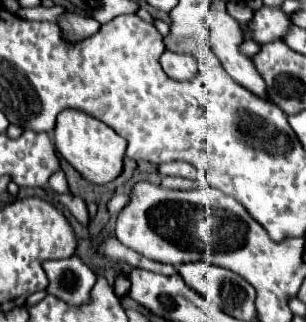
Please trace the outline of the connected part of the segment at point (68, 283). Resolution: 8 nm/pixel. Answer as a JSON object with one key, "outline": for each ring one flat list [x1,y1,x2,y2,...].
{"outline":[[72,256,66,260,48,260,42,266,48,276,46,292,50,296,62,298,62,302,70,306,90,304,96,274,80,258]]}

